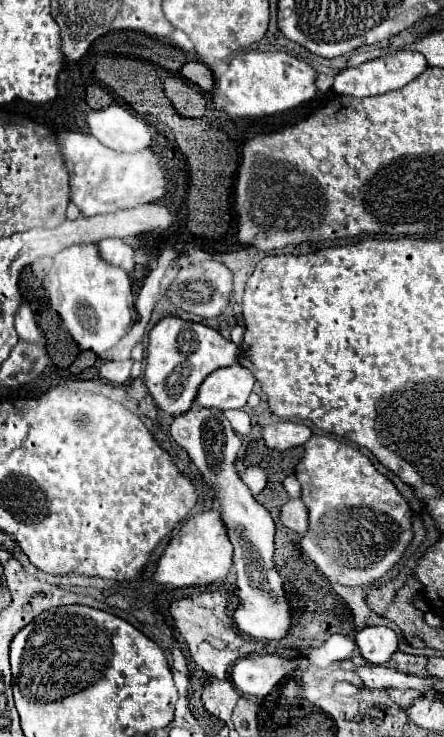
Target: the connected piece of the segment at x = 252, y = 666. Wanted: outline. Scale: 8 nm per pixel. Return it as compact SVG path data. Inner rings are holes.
M278 653L244 657L234 665L232 681L246 695L266 697L292 669L294 663Z

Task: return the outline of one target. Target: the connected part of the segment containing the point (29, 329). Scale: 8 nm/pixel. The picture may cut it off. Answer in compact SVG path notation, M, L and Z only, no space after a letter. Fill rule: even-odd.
M22 303L16 311L16 317L14 317L14 325L16 325L16 331L20 335L20 339L26 339L26 341L40 341L42 337L42 331L38 329L36 325L36 319L34 319L34 313L30 311L30 307L26 303Z

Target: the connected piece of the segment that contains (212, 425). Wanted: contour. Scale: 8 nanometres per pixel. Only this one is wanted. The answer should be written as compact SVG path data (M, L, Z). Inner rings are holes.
M194 407L184 415L174 417L170 427L172 439L188 453L190 461L198 467L202 479L212 489L212 501L218 503L222 523L234 547L234 569L238 573L240 607L234 611L234 623L240 631L254 639L278 641L290 629L290 607L282 589L282 579L274 567L274 521L270 513L254 501L252 493L236 471L236 455L240 437L234 433L220 409Z

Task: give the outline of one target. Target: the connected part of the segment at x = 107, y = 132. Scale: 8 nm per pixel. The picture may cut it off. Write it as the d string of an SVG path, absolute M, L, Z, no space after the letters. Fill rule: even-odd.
M120 105L92 111L88 129L100 143L118 153L138 153L150 145L148 125Z

